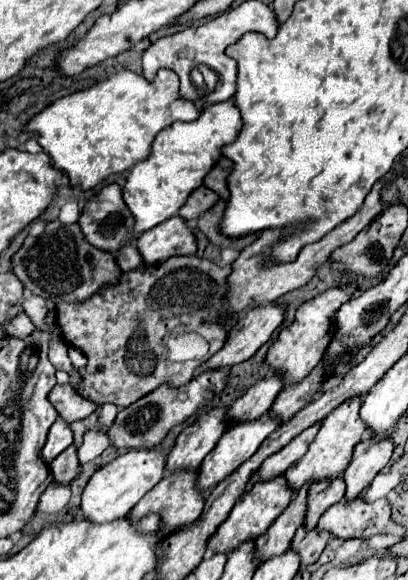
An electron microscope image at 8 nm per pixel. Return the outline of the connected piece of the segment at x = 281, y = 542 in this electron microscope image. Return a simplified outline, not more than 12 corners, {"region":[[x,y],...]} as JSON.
{"region":[[305,484],[273,526],[255,540],[255,560],[289,550],[303,524]]}

